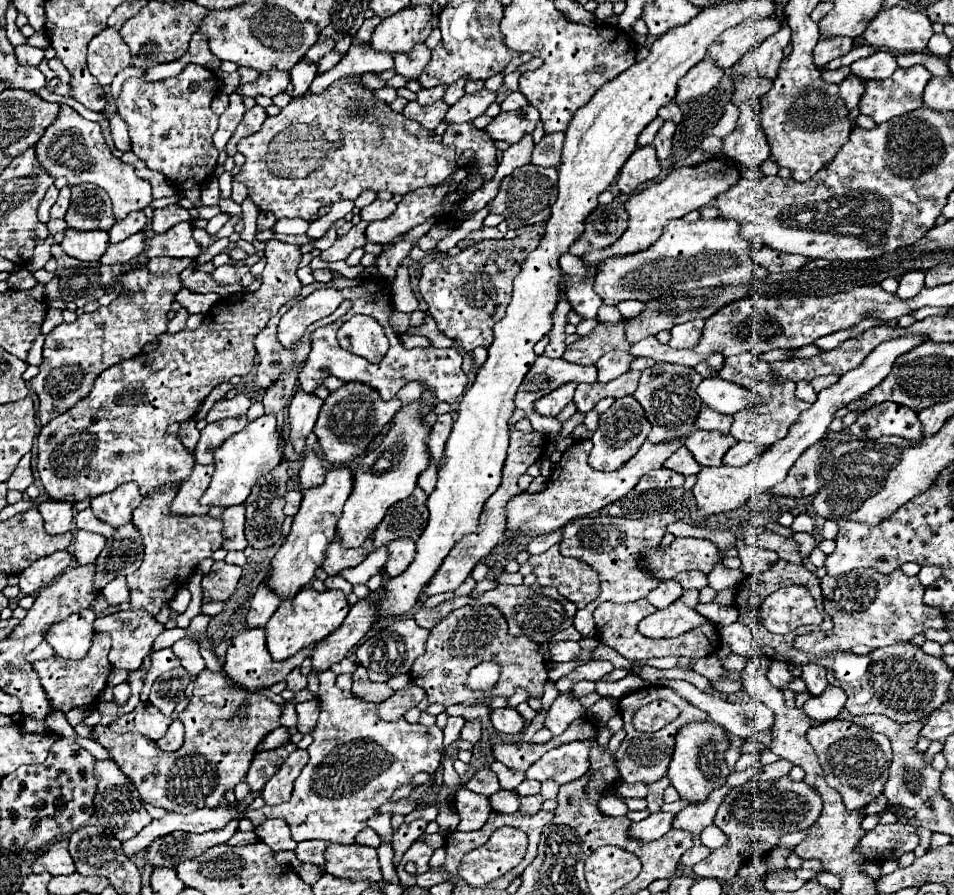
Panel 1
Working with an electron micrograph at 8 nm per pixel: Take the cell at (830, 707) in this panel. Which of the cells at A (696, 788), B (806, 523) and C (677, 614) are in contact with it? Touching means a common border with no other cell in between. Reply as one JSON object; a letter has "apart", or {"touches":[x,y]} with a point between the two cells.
{"A":"apart","B":"apart","C":"apart"}

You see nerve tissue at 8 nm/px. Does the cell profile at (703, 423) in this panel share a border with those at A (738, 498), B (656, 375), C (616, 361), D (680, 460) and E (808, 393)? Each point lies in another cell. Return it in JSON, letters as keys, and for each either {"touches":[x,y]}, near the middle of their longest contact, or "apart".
{"A":"apart","B":{"touches":[696,417]},"C":"apart","D":"apart","E":"apart"}

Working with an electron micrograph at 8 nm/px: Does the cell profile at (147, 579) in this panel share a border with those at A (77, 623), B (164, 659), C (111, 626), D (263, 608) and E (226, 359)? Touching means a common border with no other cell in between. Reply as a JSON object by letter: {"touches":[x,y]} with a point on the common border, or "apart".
{"A":"apart","B":"apart","C":{"touches":[143,609]},"D":"apart","E":{"touches":[161,485]}}

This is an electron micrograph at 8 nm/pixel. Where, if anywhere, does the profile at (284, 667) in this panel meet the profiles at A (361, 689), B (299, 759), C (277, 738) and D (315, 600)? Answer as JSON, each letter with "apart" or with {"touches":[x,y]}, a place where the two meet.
{"A":"apart","B":"apart","C":"apart","D":{"touches":[288,657]}}

